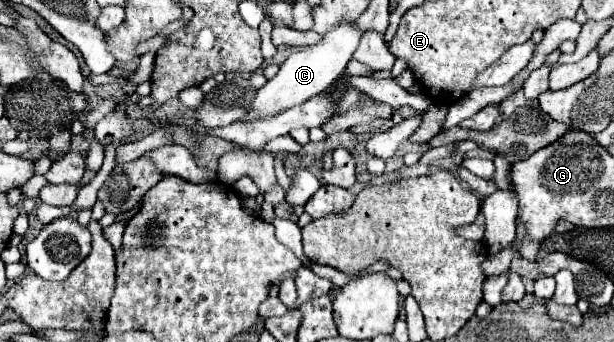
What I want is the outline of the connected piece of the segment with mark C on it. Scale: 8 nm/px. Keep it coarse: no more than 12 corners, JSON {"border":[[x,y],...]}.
{"border":[[333,27],[289,55],[241,119],[277,117],[327,91],[361,31]]}

